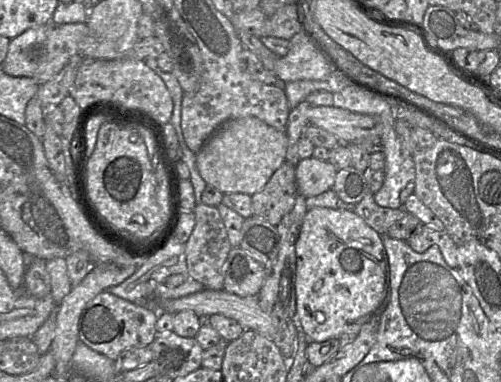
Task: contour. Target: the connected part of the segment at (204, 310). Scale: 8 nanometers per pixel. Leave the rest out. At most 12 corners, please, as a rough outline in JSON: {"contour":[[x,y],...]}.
{"contour":[[203,289],[158,300],[155,311],[215,314],[280,342],[278,318],[260,308],[258,296]]}

